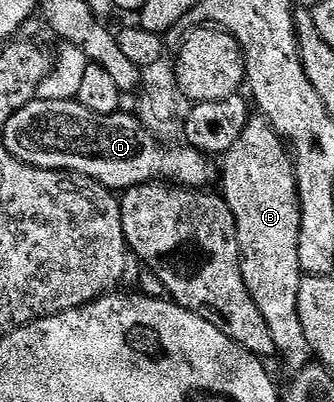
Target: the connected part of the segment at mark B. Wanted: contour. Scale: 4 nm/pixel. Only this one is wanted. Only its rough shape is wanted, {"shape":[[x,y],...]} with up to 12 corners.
{"shape":[[268,119],[223,154],[246,291],[278,357],[314,354],[298,315],[300,200]]}

